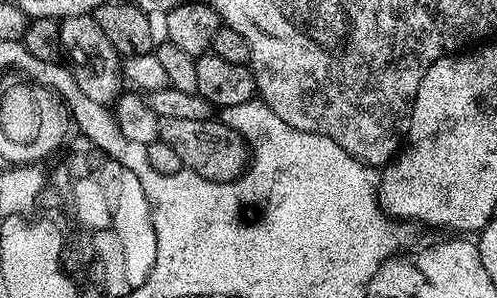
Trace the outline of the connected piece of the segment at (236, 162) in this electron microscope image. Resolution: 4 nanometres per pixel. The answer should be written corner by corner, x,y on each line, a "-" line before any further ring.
165,117
159,121
159,138
181,157
184,168
209,181
227,182
238,178
249,162
249,148
232,127
224,127
218,118
185,121
184,118

